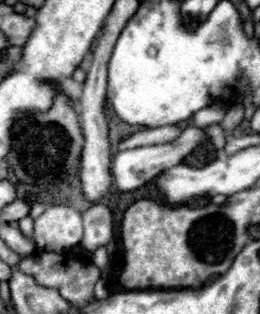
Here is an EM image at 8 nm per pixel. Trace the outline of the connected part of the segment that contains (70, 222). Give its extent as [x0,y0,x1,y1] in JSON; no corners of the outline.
[34,205,82,251]

